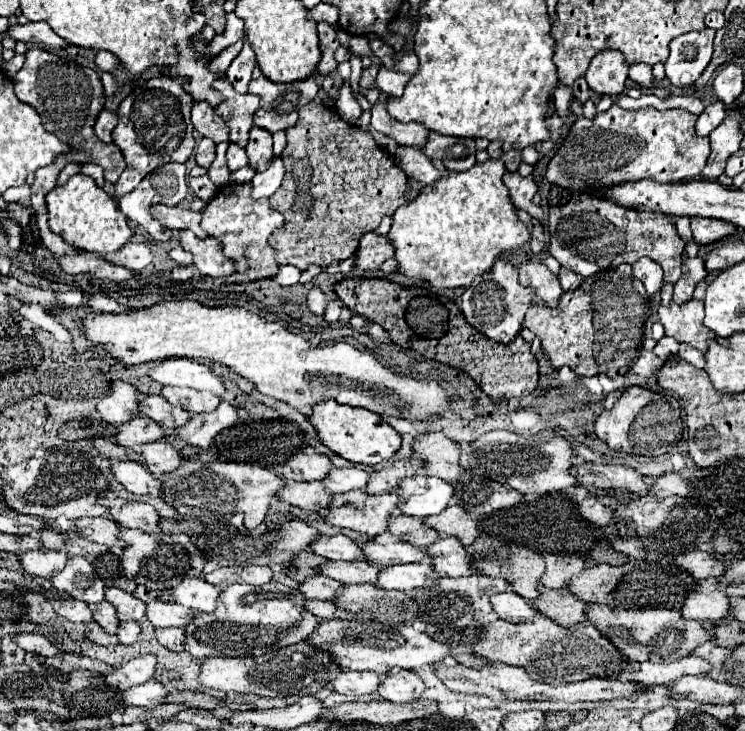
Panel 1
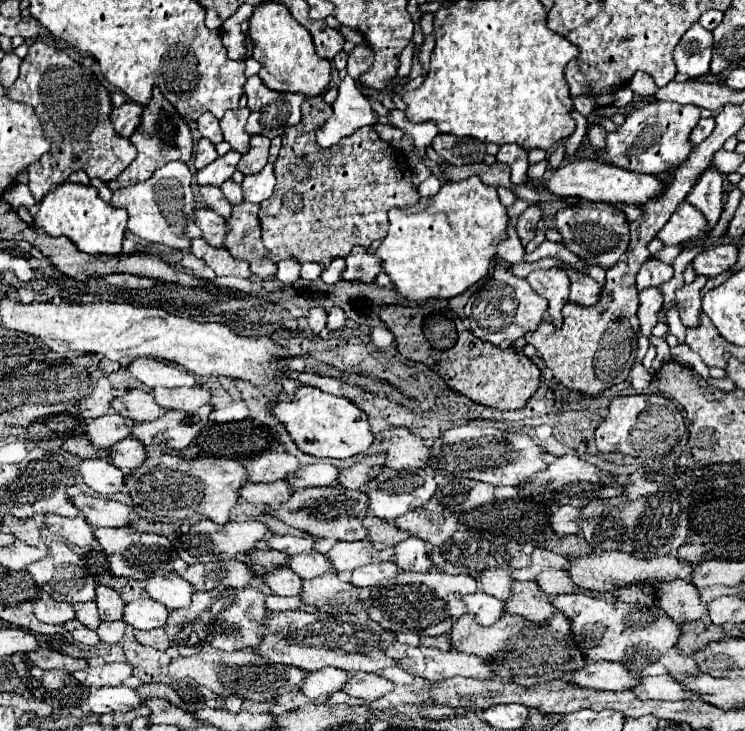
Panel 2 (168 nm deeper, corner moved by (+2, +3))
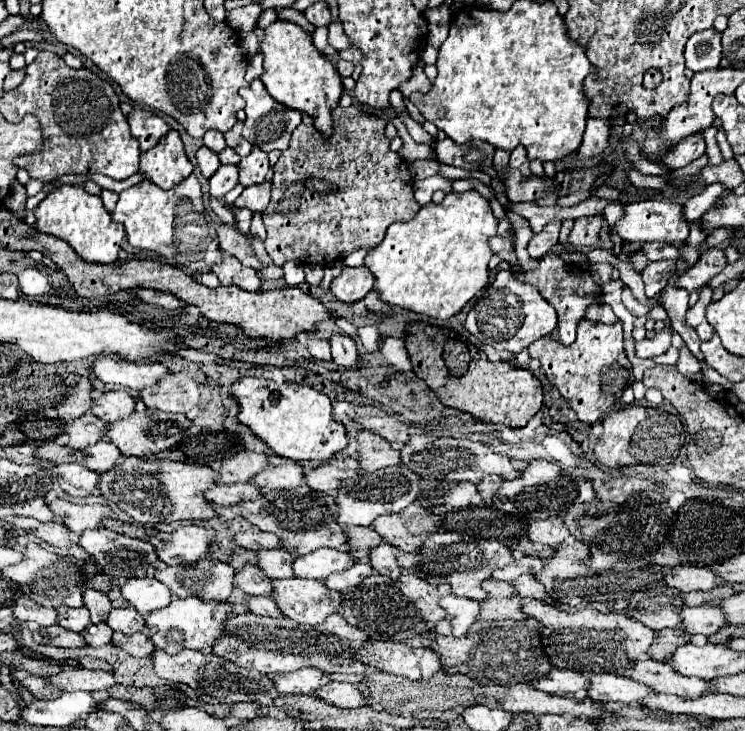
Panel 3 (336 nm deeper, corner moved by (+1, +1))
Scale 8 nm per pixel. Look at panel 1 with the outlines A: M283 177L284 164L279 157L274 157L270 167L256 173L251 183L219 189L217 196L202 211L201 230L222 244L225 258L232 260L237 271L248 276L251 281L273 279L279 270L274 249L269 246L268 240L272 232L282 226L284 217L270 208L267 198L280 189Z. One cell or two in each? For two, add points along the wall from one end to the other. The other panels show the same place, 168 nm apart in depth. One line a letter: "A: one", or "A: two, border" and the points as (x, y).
A: two, border (251, 182), (250, 195), (254, 199), (261, 197), (266, 199)

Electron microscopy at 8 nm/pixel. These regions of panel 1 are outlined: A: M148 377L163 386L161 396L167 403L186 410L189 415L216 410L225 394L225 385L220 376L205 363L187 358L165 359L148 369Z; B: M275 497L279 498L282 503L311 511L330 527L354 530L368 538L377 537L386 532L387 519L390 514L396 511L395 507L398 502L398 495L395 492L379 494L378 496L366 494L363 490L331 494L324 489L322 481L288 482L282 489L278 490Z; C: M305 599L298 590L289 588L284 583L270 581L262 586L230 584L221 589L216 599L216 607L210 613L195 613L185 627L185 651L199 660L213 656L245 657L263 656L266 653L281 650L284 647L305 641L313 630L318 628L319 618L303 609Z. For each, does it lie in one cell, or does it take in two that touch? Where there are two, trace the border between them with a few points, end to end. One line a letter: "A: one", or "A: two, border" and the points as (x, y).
A: two, border (163, 387), (165, 385), (190, 387), (198, 390), (207, 390), (220, 397)
B: two, border (331, 494), (326, 505), (315, 514)
C: one

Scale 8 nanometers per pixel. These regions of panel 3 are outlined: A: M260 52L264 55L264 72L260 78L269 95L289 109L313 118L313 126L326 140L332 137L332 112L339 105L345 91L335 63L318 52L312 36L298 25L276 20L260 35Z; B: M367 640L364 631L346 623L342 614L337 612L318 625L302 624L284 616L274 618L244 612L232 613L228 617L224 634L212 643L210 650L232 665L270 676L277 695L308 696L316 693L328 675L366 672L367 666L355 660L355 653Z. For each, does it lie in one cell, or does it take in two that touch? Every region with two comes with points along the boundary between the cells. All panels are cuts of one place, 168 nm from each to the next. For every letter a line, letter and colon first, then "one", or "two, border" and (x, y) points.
A: one
B: two, border (325, 676), (318, 668), (302, 667), (288, 672), (276, 672), (271, 677)

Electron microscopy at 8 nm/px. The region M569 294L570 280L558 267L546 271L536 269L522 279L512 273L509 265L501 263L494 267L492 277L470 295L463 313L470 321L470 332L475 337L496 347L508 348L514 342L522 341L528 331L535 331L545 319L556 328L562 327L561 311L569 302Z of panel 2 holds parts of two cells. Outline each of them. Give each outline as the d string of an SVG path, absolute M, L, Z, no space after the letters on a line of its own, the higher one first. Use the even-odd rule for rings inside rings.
M501 263L494 267L492 277L470 295L463 313L470 321L470 332L475 337L496 347L508 348L514 342L522 341L528 331L535 331L539 323L547 319L547 307L547 299L537 295L526 279L514 275L509 265Z
M558 267L551 269L536 269L525 278L537 295L548 301L546 317L556 328L562 327L563 306L569 302L570 280L566 273Z

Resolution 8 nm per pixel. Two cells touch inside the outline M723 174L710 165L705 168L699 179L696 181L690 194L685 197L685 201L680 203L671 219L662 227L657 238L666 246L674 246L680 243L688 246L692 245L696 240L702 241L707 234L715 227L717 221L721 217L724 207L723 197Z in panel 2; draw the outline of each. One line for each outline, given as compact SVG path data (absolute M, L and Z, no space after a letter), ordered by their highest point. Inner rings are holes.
M710 165L699 175L699 179L690 190L690 194L685 197L685 200L689 201L691 205L704 212L704 216L708 221L708 230L698 235L697 239L689 239L686 245L690 246L696 240L702 241L719 221L725 205L722 200L724 191L722 183L723 174L714 165Z
M685 200L680 203L671 219L662 227L657 238L666 246L674 246L680 243L686 244L689 239L698 238L703 231L708 230L708 221L704 212L699 211Z

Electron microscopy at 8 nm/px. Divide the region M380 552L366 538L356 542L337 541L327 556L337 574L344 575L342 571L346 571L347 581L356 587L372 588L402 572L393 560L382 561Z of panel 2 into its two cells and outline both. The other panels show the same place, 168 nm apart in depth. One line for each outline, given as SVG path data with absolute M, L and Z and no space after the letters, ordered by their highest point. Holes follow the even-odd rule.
M366 538L356 542L337 541L336 545L328 551L327 556L333 570L339 575L344 575L342 571L350 574L358 567L372 563L382 563L383 561L380 559L382 553L380 552Z
M383 561L382 563L372 563L358 567L356 570L351 571L347 581L351 582L356 587L378 586L383 584L389 579L396 577L402 572L397 564L391 561Z

